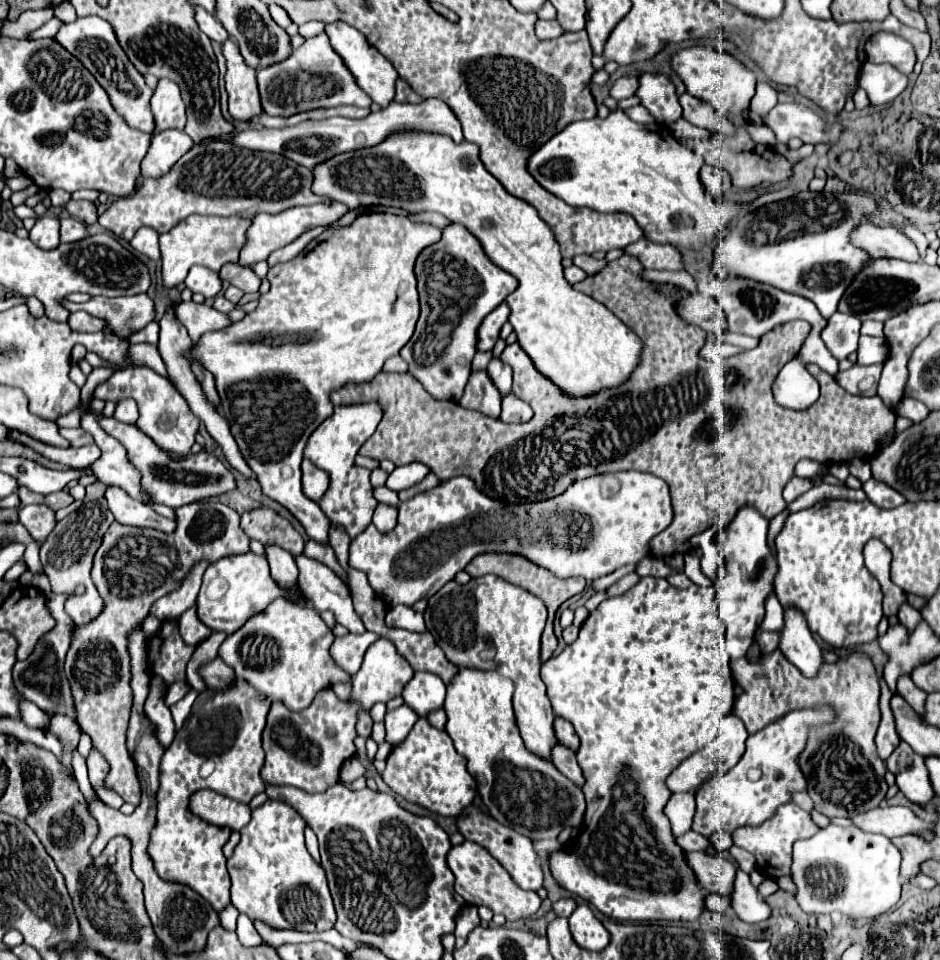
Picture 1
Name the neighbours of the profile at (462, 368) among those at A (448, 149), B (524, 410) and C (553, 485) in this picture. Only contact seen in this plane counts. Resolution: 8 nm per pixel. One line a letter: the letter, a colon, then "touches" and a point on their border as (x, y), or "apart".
A: touches (490, 258)
B: apart
C: touches (428, 391)

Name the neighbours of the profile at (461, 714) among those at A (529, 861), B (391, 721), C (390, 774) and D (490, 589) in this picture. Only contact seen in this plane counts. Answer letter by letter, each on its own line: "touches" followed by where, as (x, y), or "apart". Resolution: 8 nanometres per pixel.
A: touches (513, 829)
B: apart
C: touches (465, 761)
D: touches (512, 707)

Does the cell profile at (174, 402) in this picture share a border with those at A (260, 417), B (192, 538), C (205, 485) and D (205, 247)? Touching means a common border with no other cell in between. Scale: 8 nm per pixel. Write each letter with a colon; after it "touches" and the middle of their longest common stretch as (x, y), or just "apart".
A: apart
B: apart
C: touches (151, 439)
D: apart

